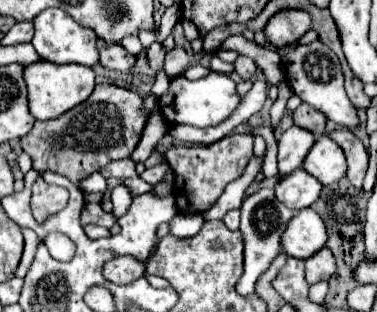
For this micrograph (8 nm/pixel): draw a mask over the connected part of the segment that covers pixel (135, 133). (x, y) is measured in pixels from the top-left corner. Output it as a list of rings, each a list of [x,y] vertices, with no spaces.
[[[97,84],[93,94],[67,114],[47,122],[35,120],[33,130],[21,138],[21,148],[31,156],[33,170],[55,172],[79,184],[109,162],[129,158],[141,140],[147,116],[139,94],[113,84]]]

